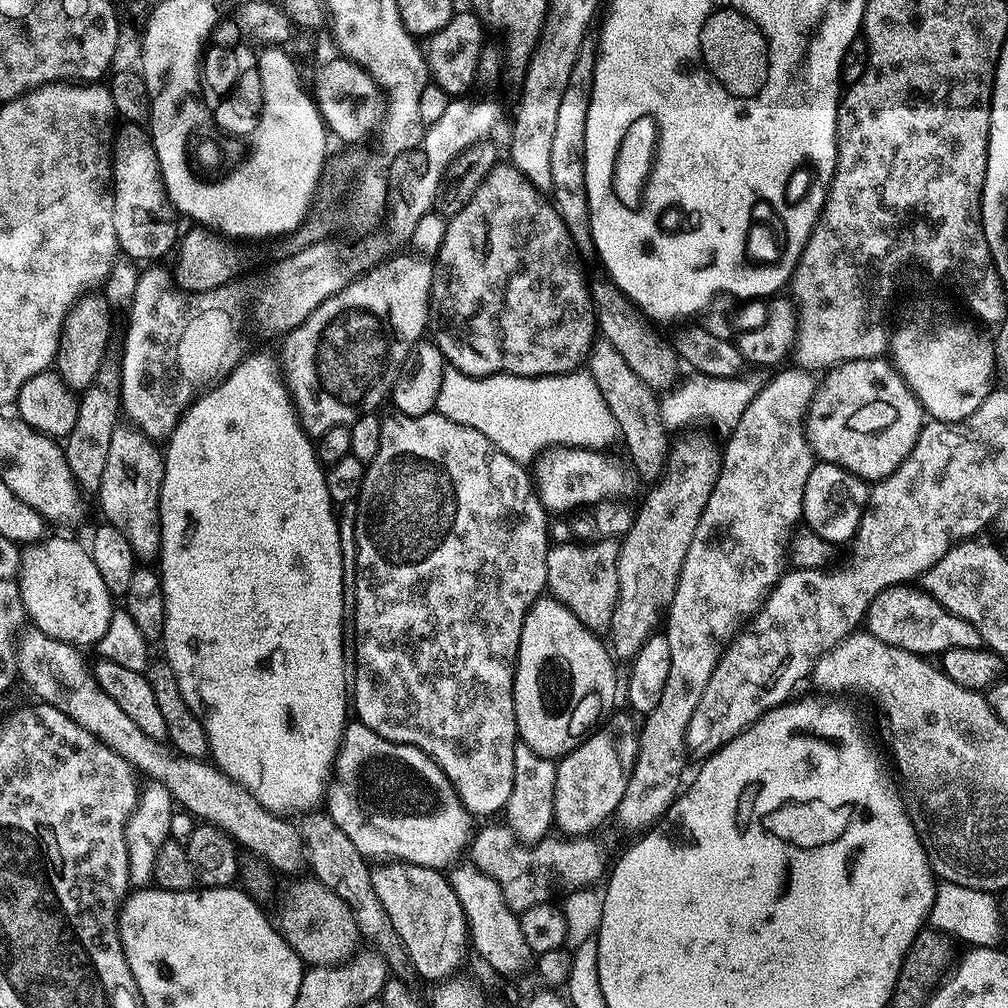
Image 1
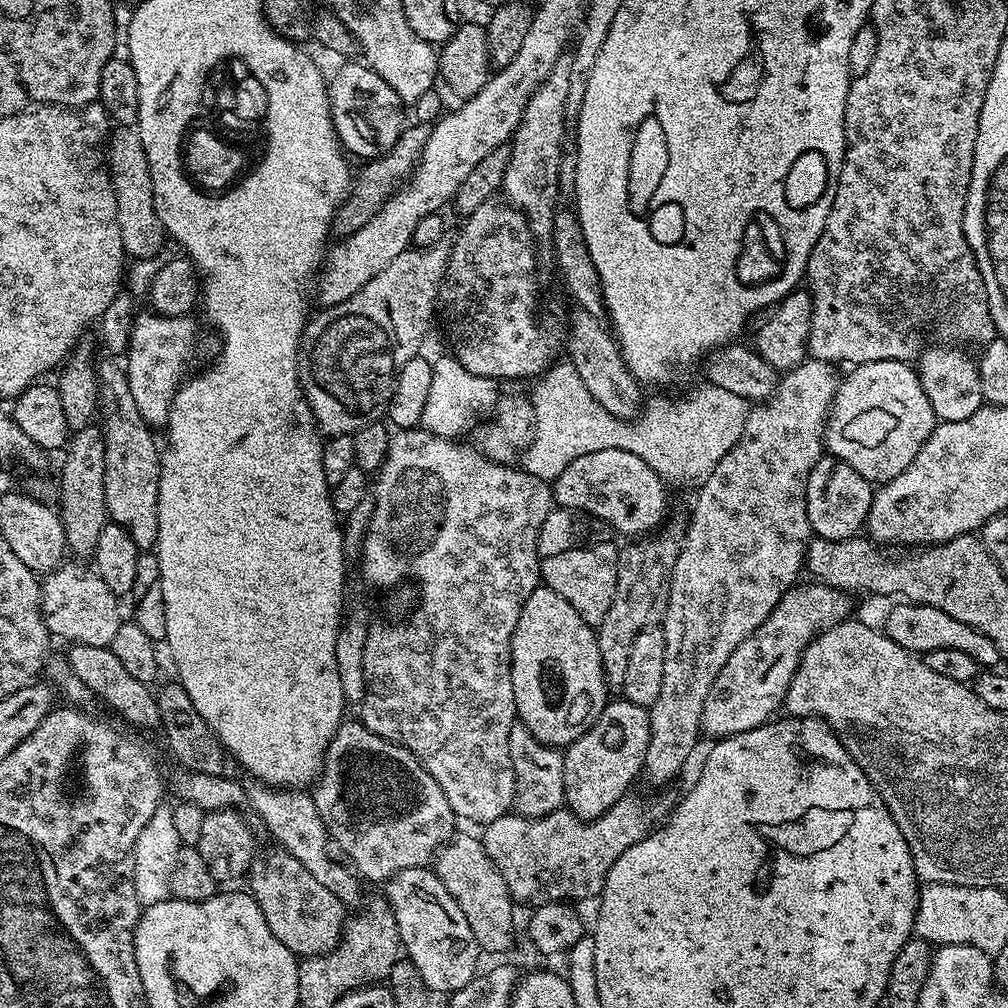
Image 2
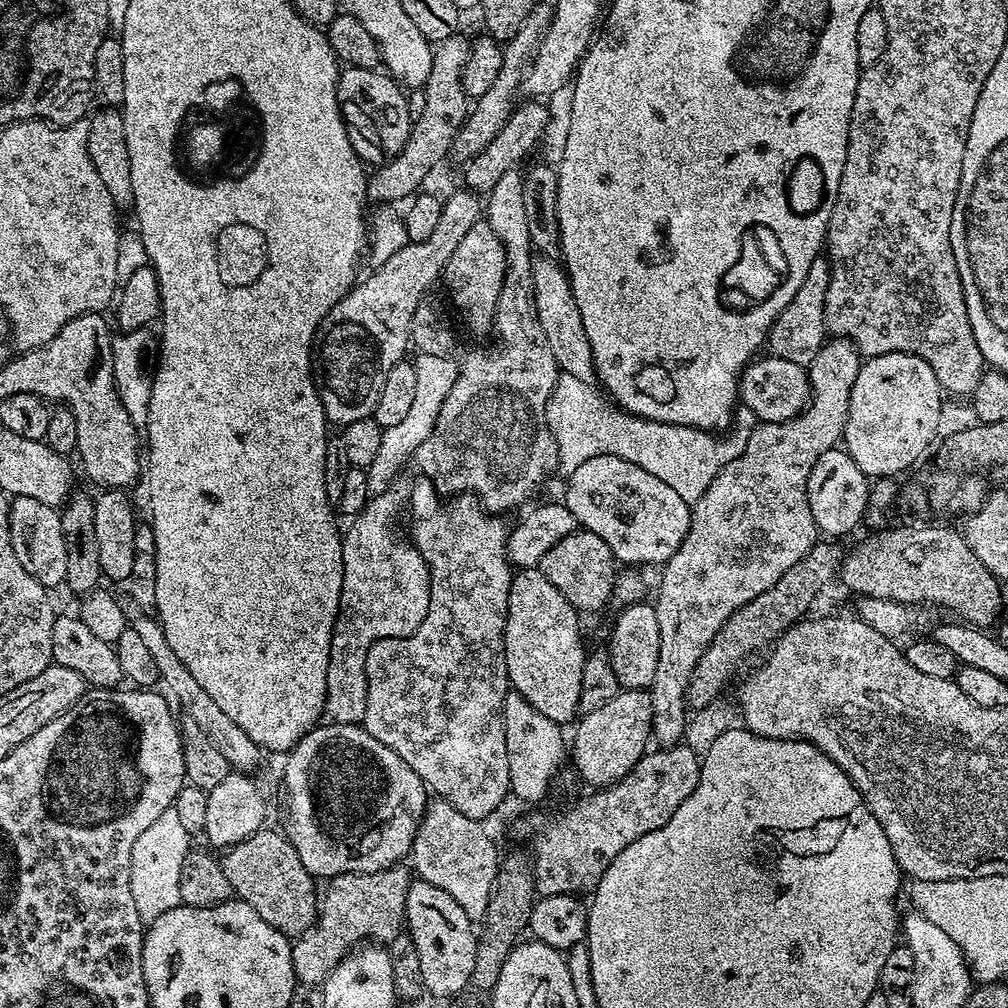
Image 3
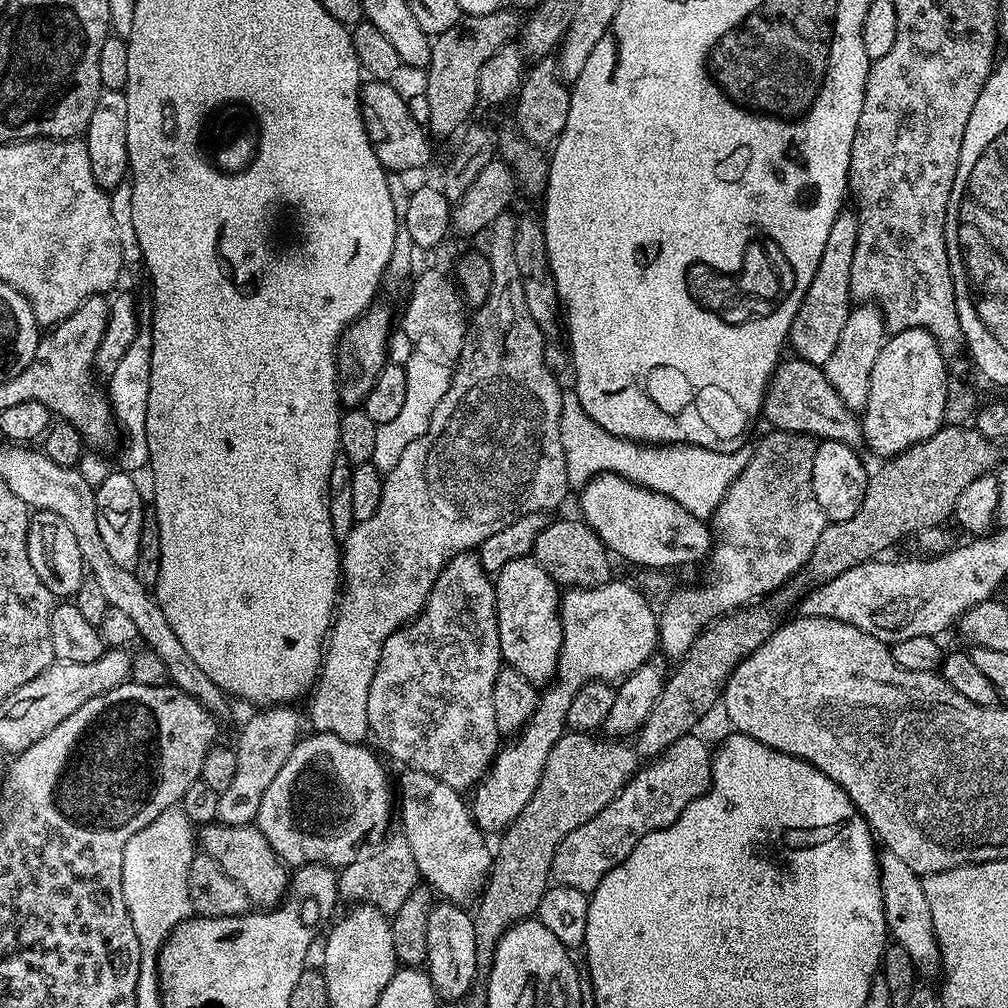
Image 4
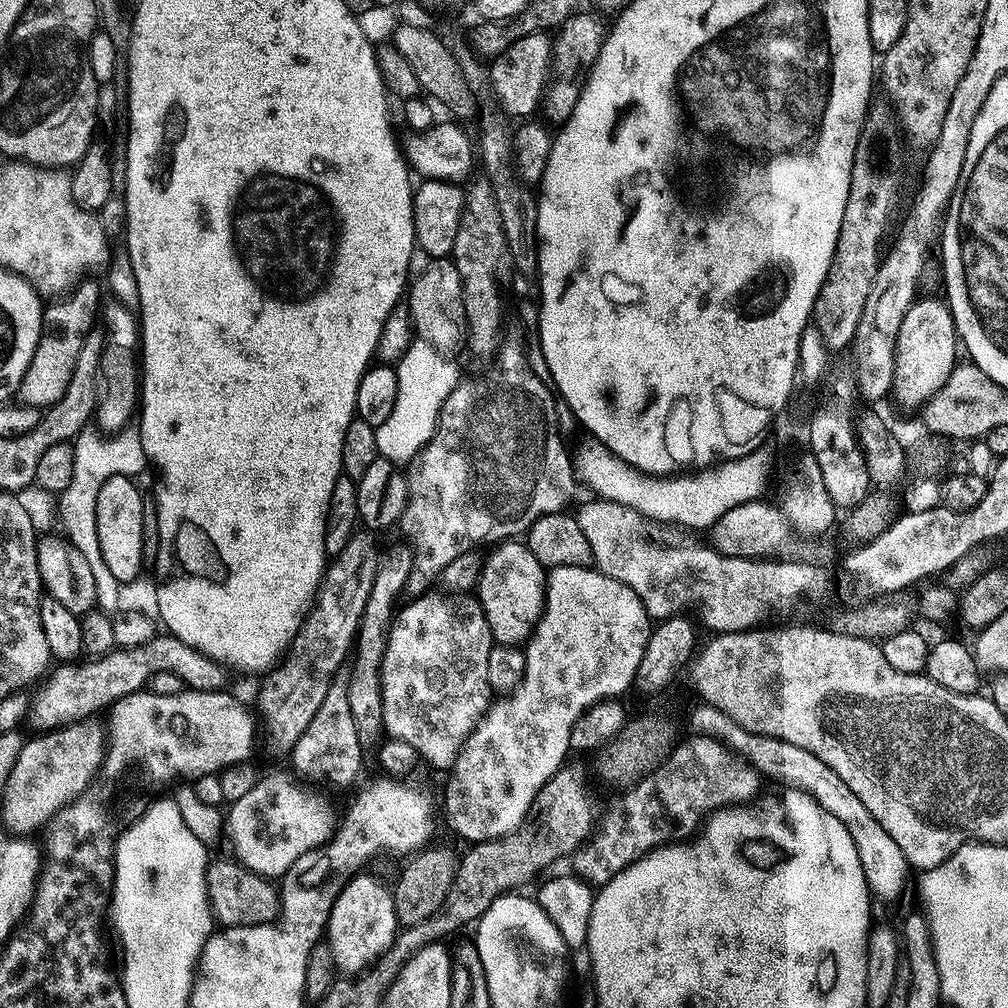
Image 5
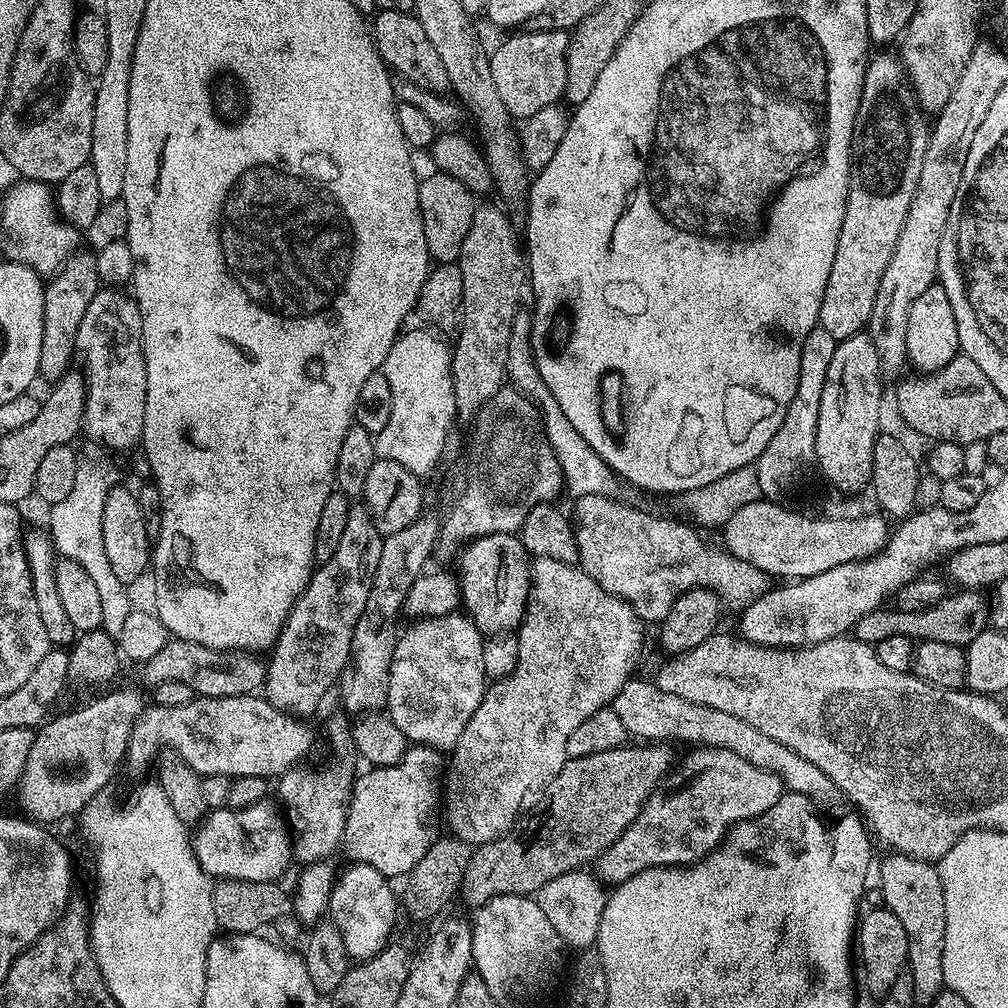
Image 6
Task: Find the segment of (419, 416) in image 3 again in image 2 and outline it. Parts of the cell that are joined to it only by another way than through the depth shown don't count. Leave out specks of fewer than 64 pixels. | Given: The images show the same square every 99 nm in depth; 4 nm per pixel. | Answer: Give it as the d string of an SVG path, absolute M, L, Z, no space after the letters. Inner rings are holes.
M445 354L445 356L435 357L432 360L430 388L429 393L426 394L420 424L435 436L459 437L459 432L470 427L479 412L484 412L491 404L497 403L496 388L497 385L484 376L470 374L470 370L466 370L466 366L459 364L455 356Z

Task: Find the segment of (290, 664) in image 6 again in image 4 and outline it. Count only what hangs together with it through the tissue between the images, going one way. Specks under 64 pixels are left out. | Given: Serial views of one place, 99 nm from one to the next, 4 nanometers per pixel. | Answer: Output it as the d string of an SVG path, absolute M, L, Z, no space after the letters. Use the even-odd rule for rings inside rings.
M268 706L256 710L244 724L240 737L234 743L234 751L238 758L238 774L234 774L234 782L220 793L218 798L218 814L216 820L222 824L251 825L258 814L258 806L262 806L262 794L266 794L270 782L278 775L278 770L286 766L286 758L294 750L300 732L300 716L292 706Z

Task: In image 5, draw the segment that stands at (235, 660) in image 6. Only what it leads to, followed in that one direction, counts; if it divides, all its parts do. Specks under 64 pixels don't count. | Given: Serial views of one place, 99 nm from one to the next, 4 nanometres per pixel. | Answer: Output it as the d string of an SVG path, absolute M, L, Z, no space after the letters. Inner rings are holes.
M158 634L146 642L146 646L115 647L87 662L89 664L64 662L56 666L60 668L53 667L47 673L46 679L35 689L36 697L31 697L26 713L27 723L32 723L36 730L43 733L87 721L91 712L103 713L114 702L141 691L149 678L159 672L178 674L185 686L197 692L214 692L225 687L225 669L217 660L210 659L171 634Z

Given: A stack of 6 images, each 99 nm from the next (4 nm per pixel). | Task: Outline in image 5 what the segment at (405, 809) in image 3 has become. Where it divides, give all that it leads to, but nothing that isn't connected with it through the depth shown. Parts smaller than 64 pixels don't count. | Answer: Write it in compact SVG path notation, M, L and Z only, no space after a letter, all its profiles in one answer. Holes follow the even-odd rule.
M291 771L272 772L269 776L261 775L257 779L254 790L250 790L243 798L231 801L226 812L226 828L237 846L244 848L244 852L249 856L252 871L260 873L265 878L282 878L298 862L300 856L311 854L315 848L321 848L332 839L338 828L338 816L332 809L332 804L320 792L315 792L312 788L307 788L304 784L299 784L295 780L297 777Z

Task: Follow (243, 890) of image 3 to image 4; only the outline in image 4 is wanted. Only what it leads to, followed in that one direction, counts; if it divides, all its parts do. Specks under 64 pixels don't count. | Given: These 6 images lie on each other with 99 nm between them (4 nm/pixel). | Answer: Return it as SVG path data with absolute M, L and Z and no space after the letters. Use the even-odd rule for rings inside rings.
M205 824L199 829L198 844L226 874L230 874L230 878L238 882L238 886L242 886L242 890L246 890L249 901L257 909L271 910L283 901L290 883L290 872L259 828L246 824Z

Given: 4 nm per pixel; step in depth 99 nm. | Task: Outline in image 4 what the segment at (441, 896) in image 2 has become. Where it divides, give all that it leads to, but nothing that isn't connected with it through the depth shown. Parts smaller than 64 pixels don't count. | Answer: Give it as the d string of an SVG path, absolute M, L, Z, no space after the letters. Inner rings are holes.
M436 902L433 903L426 922L426 971L432 979L432 985L436 987L437 997L444 1002L467 996L478 976L472 916L464 911L463 907L451 902Z

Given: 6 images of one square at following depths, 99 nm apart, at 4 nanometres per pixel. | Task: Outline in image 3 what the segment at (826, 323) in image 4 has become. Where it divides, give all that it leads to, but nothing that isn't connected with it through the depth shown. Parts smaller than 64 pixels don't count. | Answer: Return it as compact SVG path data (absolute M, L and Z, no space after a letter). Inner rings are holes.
M818 258L810 266L806 282L794 294L790 306L782 310L771 331L768 332L766 348L771 355L786 358L786 362L798 362L805 366L814 362L814 358L824 349L826 329L824 326L824 311L826 310L826 292L830 290L832 281L832 265L827 259Z

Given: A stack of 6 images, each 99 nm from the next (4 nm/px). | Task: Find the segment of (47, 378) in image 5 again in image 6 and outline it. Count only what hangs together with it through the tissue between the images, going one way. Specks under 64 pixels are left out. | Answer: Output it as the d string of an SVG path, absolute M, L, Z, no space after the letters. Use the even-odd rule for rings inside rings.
M77 251L63 261L62 267L44 286L44 325L42 326L42 358L40 359L40 376L49 376L55 382L69 371L72 356L77 355L76 339L78 326L90 306L94 294L102 287L99 272L96 269L96 256L91 252Z

